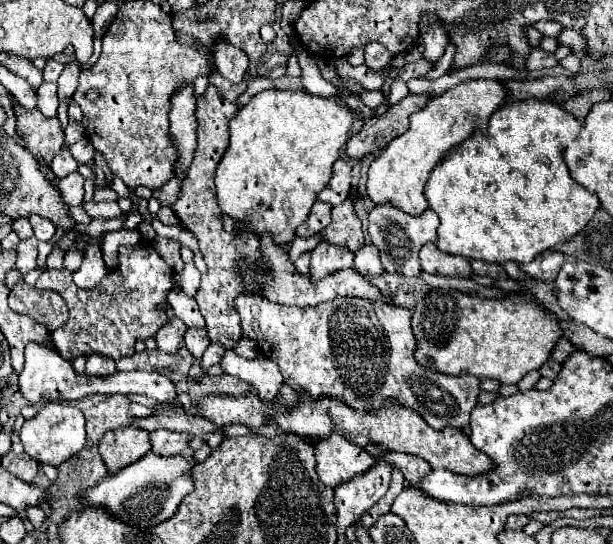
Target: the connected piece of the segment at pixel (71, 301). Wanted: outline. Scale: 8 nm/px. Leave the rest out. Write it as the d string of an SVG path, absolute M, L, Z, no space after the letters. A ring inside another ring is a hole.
M150 245L120 247L120 265L114 273L100 281L98 287L82 291L74 285L72 273L68 269L46 269L36 281L38 289L54 289L68 303L70 319L62 329L54 331L54 347L64 359L74 359L76 355L102 353L112 359L120 359L134 353L134 341L154 335L162 323L168 321L158 305L166 303L166 293L172 289L172 269L156 255Z

